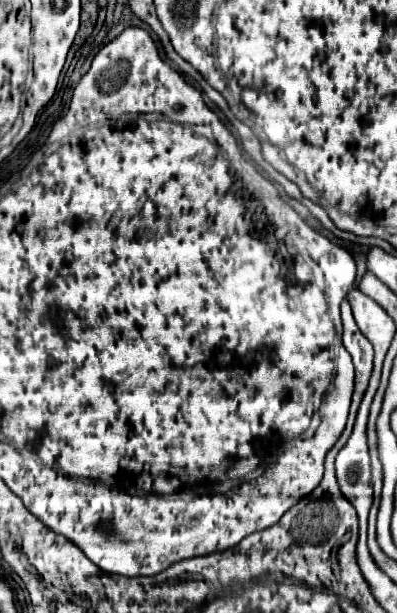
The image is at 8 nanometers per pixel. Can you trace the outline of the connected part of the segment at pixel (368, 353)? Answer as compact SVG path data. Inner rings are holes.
M347 300L341 302L341 320L343 320L343 346L351 354L355 364L355 392L353 392L351 412L357 412L373 368L373 346L357 328Z

